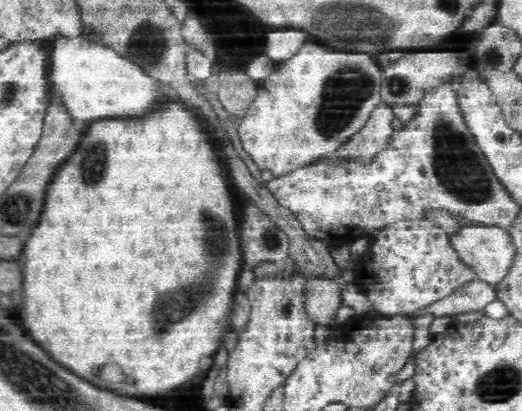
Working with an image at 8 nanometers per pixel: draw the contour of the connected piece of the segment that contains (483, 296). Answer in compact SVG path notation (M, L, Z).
M477 280L476 283L464 285L452 296L427 305L420 313L435 318L483 311L489 303L493 303L497 298L494 285Z

